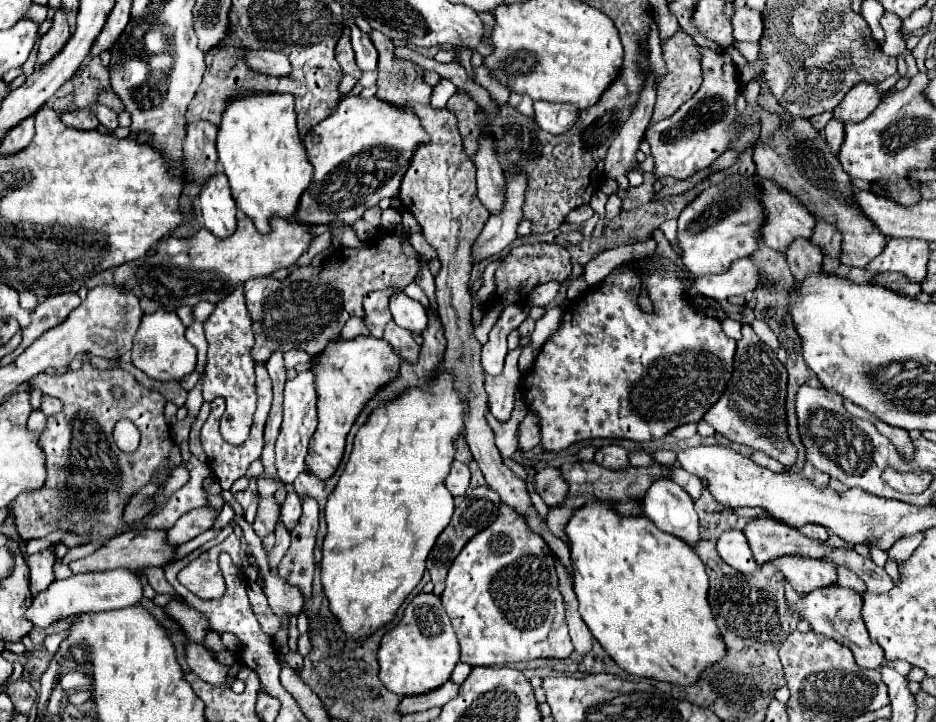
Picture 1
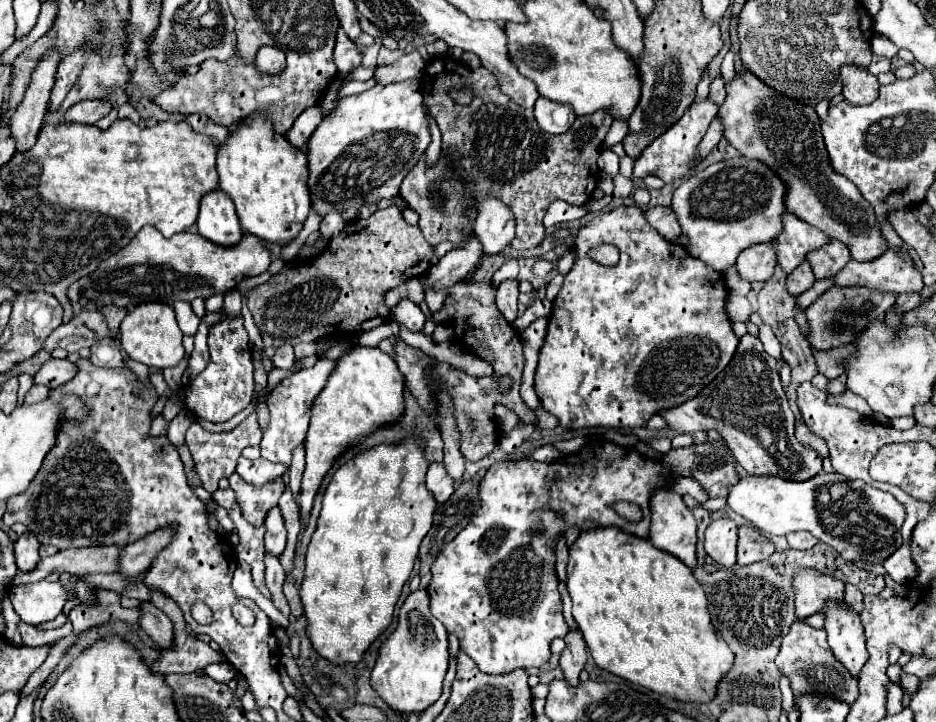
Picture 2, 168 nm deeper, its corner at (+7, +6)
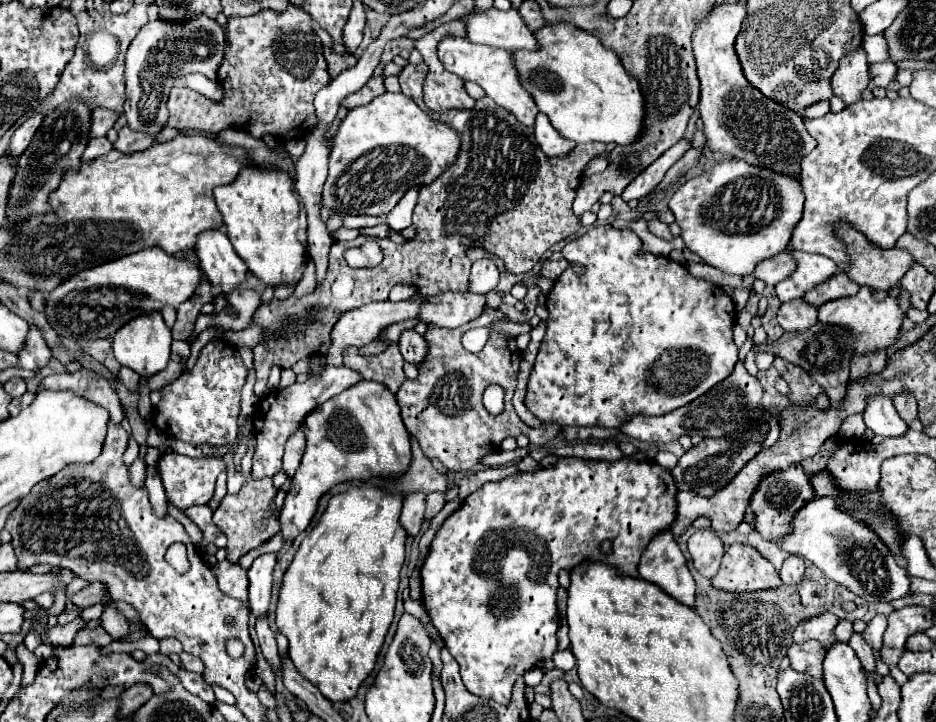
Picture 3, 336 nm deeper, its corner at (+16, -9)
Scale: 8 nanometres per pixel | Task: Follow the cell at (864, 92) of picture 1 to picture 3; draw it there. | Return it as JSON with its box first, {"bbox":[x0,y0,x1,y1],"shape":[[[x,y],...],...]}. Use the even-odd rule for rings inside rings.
{"bbox":[832,48,870,106],"shape":[[[858,48],[840,60],[840,68],[832,76],[832,90],[840,100],[844,100],[844,104],[850,106],[862,98],[868,82],[870,76],[866,54],[862,48]]]}

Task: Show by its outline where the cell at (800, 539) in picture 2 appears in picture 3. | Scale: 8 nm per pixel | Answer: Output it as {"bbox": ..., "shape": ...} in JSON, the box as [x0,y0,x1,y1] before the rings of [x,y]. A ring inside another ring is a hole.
{"bbox":[780,556,804,584],"shape":[[[800,556],[786,558],[784,564],[782,564],[782,568],[780,568],[780,578],[786,584],[800,582],[804,578],[804,560]]]}

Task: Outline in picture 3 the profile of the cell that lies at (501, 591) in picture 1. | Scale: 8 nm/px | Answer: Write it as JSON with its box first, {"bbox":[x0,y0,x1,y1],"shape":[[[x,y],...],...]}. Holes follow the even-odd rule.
{"bbox":[422,458,676,704],"shape":[[[560,458],[554,466],[536,470],[536,472],[518,472],[514,476],[508,476],[500,482],[486,482],[482,484],[476,492],[472,492],[460,506],[460,510],[456,510],[438,530],[436,540],[432,542],[430,554],[422,566],[422,602],[424,608],[432,620],[432,624],[436,626],[440,638],[444,640],[446,648],[450,650],[450,654],[454,656],[454,660],[460,664],[460,674],[462,674],[462,682],[464,686],[482,698],[490,698],[496,700],[500,704],[508,704],[510,694],[512,694],[512,686],[516,682],[518,676],[524,676],[528,670],[536,668],[540,662],[550,660],[552,654],[558,650],[558,640],[556,640],[556,630],[558,630],[558,612],[556,612],[556,590],[558,590],[558,572],[562,568],[574,568],[578,566],[582,560],[602,560],[606,564],[618,566],[618,570],[622,574],[630,574],[630,576],[638,576],[638,562],[640,562],[640,554],[644,550],[644,546],[652,540],[652,536],[656,536],[660,530],[670,528],[670,524],[676,518],[676,482],[672,480],[672,474],[662,468],[660,464],[656,464],[654,460],[632,460],[632,458],[624,458],[624,460],[616,460],[616,462],[608,462],[608,460],[584,460],[584,458]],[[602,540],[612,540],[612,552],[604,554],[600,550]]]}

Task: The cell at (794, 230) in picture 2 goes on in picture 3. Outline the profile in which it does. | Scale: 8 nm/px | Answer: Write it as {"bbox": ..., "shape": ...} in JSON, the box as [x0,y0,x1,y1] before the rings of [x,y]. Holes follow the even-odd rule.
{"bbox":[776,246,838,302],"shape":[[[792,246],[788,248],[788,252],[796,262],[796,270],[792,272],[792,276],[788,276],[786,280],[776,284],[776,296],[780,298],[780,302],[788,302],[792,298],[802,298],[808,288],[824,282],[828,276],[836,274],[836,270],[838,270],[836,262],[826,256],[802,252]]]}

